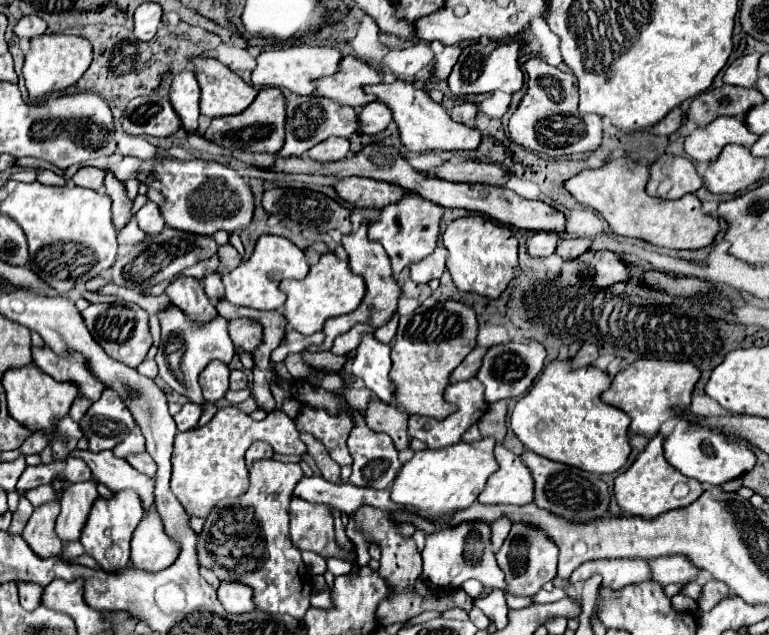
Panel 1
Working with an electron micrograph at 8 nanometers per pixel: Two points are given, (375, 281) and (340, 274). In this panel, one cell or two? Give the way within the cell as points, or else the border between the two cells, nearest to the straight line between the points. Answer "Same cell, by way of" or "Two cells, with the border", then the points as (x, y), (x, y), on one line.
Two cells, with the border (322, 331), (324, 324), (329, 319), (348, 315), (356, 310), (366, 293), (364, 279), (354, 274), (347, 262)

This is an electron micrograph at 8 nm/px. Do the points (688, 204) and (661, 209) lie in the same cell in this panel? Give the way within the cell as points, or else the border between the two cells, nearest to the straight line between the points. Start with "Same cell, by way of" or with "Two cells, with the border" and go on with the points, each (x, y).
Same cell, by way of (675, 209)

